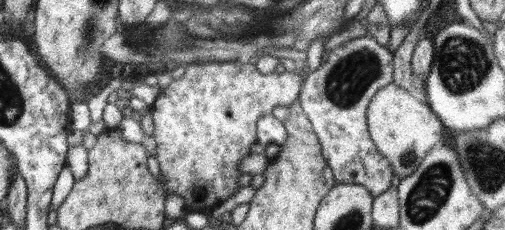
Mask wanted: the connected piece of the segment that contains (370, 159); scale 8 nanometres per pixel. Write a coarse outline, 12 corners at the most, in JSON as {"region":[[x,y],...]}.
{"region":[[363,36],[325,54],[297,101],[335,183],[376,197],[394,173],[367,111],[393,53]]}

